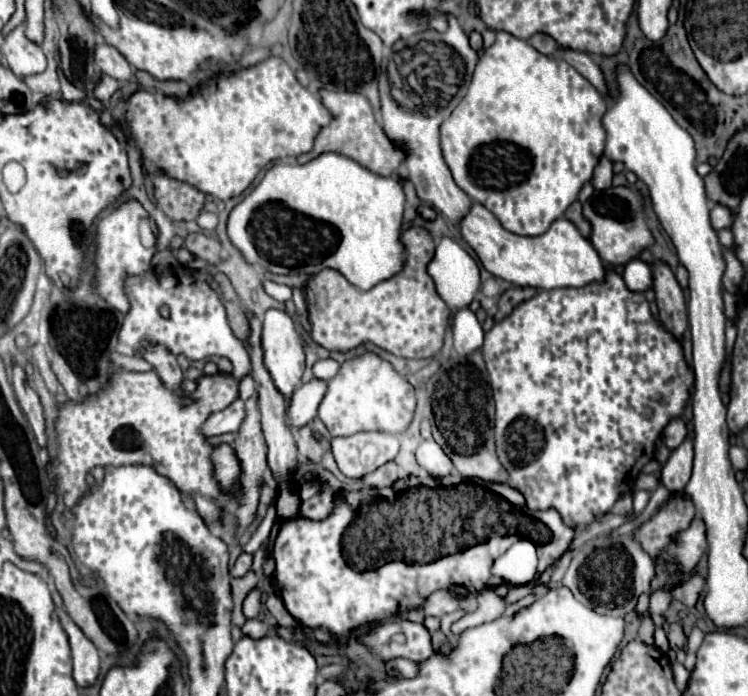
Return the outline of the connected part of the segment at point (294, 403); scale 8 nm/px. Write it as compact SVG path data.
M312 379L298 387L286 405L286 423L290 429L302 429L308 425L318 411L318 405L326 393L326 381Z

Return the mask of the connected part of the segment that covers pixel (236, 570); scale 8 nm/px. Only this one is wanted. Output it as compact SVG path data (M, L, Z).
M240 553L232 567L232 577L244 577L252 567L252 555L250 553Z

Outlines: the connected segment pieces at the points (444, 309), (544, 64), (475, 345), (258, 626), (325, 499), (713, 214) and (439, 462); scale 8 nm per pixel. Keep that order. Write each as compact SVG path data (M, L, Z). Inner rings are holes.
M410 227L402 233L402 245L404 245L404 267L392 275L386 281L380 281L376 287L372 287L370 291L360 291L358 287L350 285L346 281L346 277L342 277L338 271L334 269L324 269L318 275L310 277L308 285L306 285L306 295L308 295L308 319L312 325L312 339L334 351L350 351L354 347L360 347L362 343L370 341L398 357L408 357L408 359L426 359L432 357L440 351L442 347L442 339L444 339L444 331L450 323L452 311L450 307L442 301L442 297L436 293L434 281L428 275L426 267L434 257L434 239L422 229L422 227Z
M498 31L494 45L486 47L484 53L478 59L478 65L476 65L476 71L474 71L474 77L472 77L472 83L468 87L466 97L460 101L460 105L452 111L452 115L440 127L442 153L444 153L444 159L446 159L446 163L452 171L454 181L458 183L458 187L464 189L472 197L472 201L476 201L476 203L484 205L486 209L490 209L498 217L498 221L504 225L504 229L508 229L512 233L518 233L518 235L542 235L552 225L552 221L562 217L564 211L578 199L578 193L580 193L582 185L586 181L590 181L592 171L594 171L594 167L600 161L602 151L604 151L606 131L602 127L602 117L604 117L606 109L608 107L606 107L606 101L602 99L602 95L572 65L568 65L560 57L548 57L548 55L538 53L524 39L518 39L518 37L514 37L506 31Z
M470 309L458 311L452 319L452 331L454 331L454 349L460 355L468 355L482 347L484 331L482 331L482 325L478 323L474 311L470 311Z
M248 619L244 623L244 627L242 627L242 633L246 637L252 637L252 639L262 639L262 637L266 637L270 633L270 629L258 619Z
M326 487L326 489L318 491L314 497L302 501L302 513L298 513L298 517L306 517L306 519L312 519L312 521L322 521L330 515L332 503L334 503L334 497L332 497L330 489Z
M714 205L710 209L710 225L712 225L714 231L730 227L732 225L732 213L730 213L730 209L726 209L722 205Z
M426 439L420 443L418 451L416 451L416 459L418 463L432 475L432 477L442 477L442 475L450 475L454 465L450 461L450 457L446 457L446 453L442 451L442 447L434 441L434 439Z

